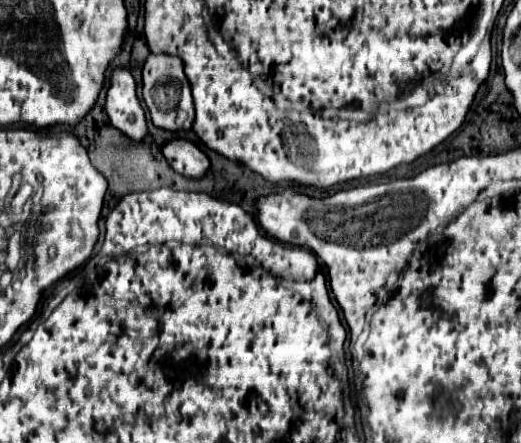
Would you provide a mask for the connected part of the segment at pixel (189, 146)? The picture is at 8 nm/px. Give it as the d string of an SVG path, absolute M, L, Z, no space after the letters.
M173 138L163 144L163 156L171 168L183 176L201 178L209 168L209 158L187 138Z

